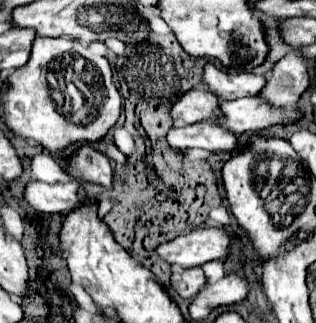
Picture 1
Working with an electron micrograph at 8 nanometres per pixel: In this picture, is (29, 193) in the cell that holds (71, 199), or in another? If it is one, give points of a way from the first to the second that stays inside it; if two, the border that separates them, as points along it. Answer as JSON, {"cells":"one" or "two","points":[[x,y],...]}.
{"cells":"one","points":[[72,197]]}

